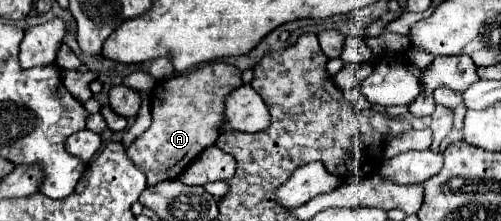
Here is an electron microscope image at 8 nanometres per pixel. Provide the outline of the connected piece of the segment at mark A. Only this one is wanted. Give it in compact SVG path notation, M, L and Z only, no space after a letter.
M212 62L154 86L152 124L126 150L130 160L146 174L148 186L178 178L202 150L216 142L218 124L224 120L224 98L238 86L242 86L240 70L224 62Z

